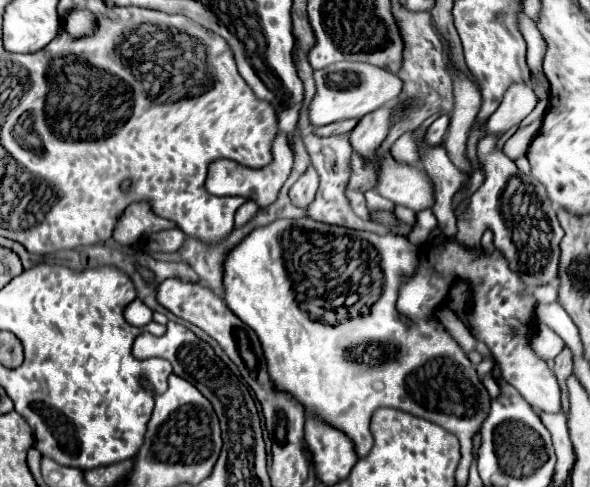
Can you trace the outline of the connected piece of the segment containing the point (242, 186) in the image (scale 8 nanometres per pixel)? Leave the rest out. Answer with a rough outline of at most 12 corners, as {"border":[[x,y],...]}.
{"border":[[276,132],[272,162],[261,169],[232,160],[208,168],[216,196],[272,204],[292,170],[286,134]]}

